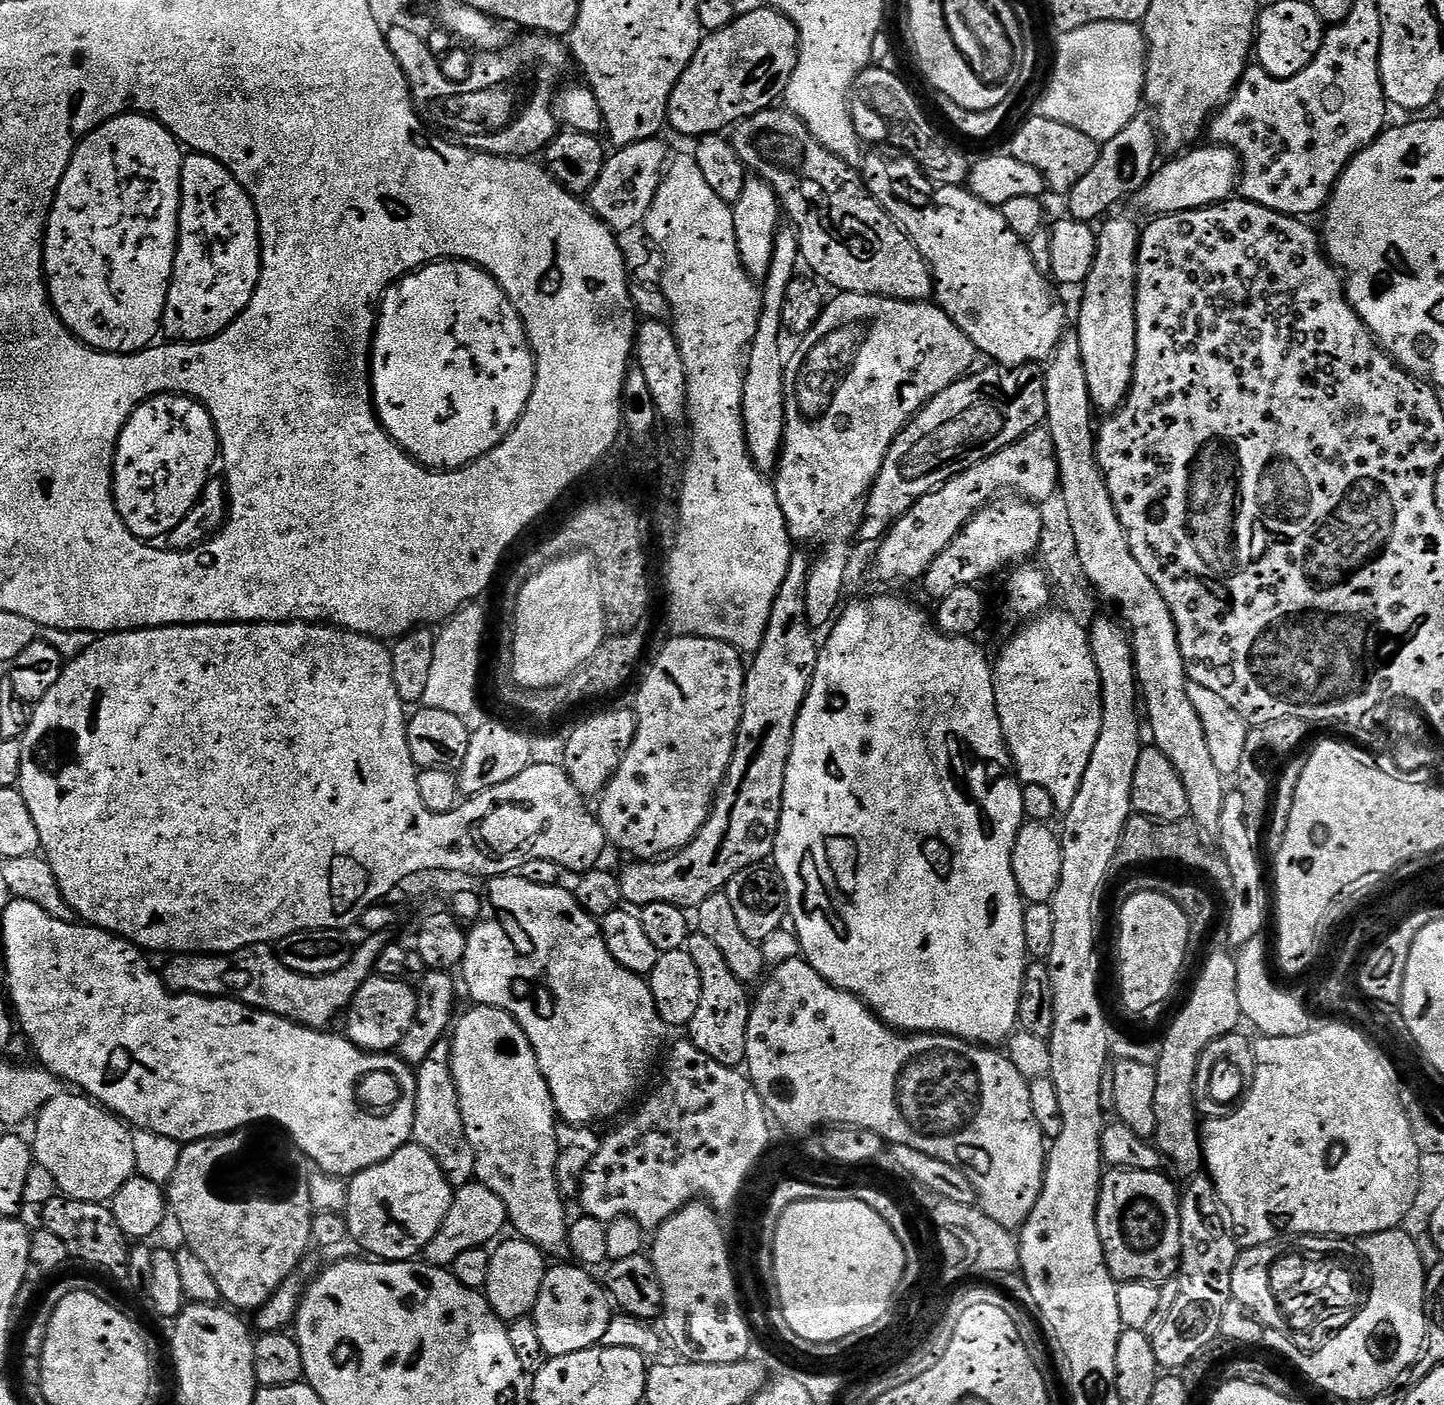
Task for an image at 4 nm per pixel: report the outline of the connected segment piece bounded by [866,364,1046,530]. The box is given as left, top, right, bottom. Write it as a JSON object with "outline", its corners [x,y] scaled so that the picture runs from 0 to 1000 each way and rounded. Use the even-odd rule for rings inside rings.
{"outline":[[[709,259],[707,262],[684,261],[687,262],[681,262],[679,265],[674,264],[652,278],[652,280],[641,288],[634,297],[629,300],[629,302],[618,312],[611,335],[600,354],[600,369],[602,367],[610,377],[627,367],[642,350],[645,350],[659,340],[664,339],[670,333],[674,333],[689,322],[699,319],[703,313],[708,312],[711,307],[724,301],[724,275],[723,262],[720,259]]]}

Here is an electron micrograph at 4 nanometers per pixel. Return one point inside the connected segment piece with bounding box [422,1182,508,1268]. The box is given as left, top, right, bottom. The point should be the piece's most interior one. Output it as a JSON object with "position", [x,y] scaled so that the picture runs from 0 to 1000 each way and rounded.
{"position":[330,865]}

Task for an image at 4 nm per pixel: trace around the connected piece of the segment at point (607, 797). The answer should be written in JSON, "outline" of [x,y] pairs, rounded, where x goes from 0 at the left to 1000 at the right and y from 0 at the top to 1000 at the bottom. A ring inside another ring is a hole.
{"outline":[[[466,452],[465,456],[454,467],[454,470],[449,475],[443,490],[440,493],[440,522],[438,526],[436,534],[431,540],[427,550],[421,554],[418,563],[415,564],[416,578],[414,575],[414,583],[418,591],[419,599],[432,606],[436,606],[438,611],[443,614],[451,614],[458,611],[462,611],[474,604],[479,598],[485,593],[486,588],[490,584],[490,580],[493,578],[493,571],[496,569],[496,564],[499,559],[501,557],[504,546],[508,537],[510,523],[514,514],[514,505],[515,505],[515,483],[517,480],[517,470],[508,458],[503,458],[499,456],[492,456],[488,453],[470,453]]]}

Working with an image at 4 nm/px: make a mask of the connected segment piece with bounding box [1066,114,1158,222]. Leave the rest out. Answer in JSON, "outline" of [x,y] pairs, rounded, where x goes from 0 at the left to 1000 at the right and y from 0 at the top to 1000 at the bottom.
{"outline":[[[787,82],[781,88],[780,93],[771,95],[771,98],[764,100],[760,115],[758,115],[758,121],[755,121],[755,124],[752,124],[752,127],[749,127],[749,130],[747,130],[742,133],[742,137],[739,137],[739,153],[742,156],[759,158],[759,156],[761,157],[767,154],[769,152],[767,150],[775,142],[780,142],[781,139],[782,142],[797,127],[799,117],[801,116],[802,91],[797,82],[796,83],[792,82]]]}

